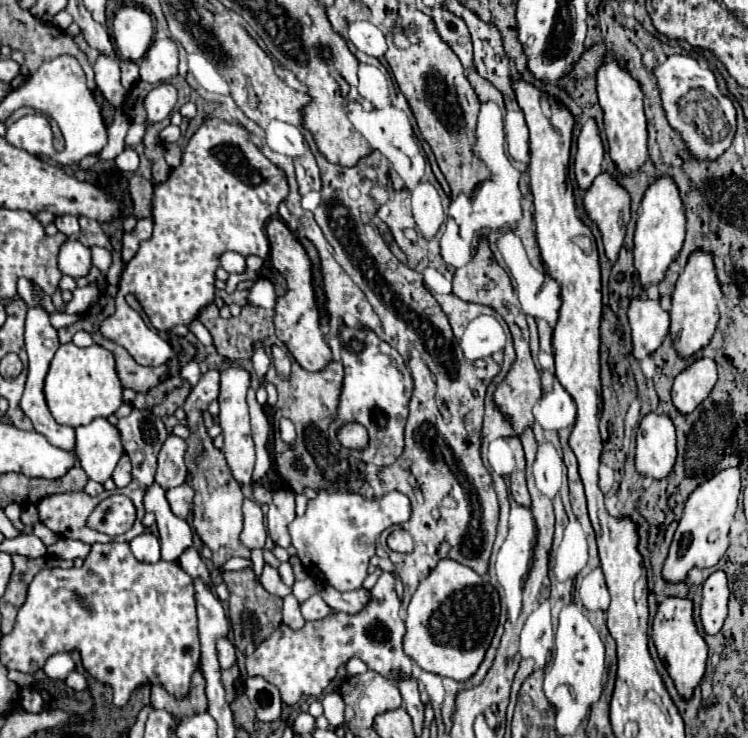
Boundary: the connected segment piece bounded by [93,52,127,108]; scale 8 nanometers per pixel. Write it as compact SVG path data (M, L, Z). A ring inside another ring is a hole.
M99 54L97 62L93 64L95 70L95 82L97 88L103 92L103 96L115 106L119 108L125 102L125 88L119 82L119 60L115 56L107 56L107 54Z

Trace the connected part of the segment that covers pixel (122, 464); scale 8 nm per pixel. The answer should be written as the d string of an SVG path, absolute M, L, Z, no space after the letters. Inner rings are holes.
M123 456L121 460L119 460L119 464L117 464L117 468L115 468L115 472L113 472L113 482L115 482L115 486L117 488L125 488L125 486L129 486L131 484L131 462L129 462L129 458L127 456Z

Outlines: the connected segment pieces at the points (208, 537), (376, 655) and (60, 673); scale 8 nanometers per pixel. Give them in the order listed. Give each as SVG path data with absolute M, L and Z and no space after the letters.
M209 370L201 376L199 384L191 390L189 398L185 400L185 412L191 428L191 438L187 438L187 454L185 462L187 468L191 470L193 476L193 490L195 490L195 500L193 500L193 526L199 534L199 538L213 550L213 564L215 568L221 568L229 558L233 556L243 556L249 558L251 550L245 548L239 540L241 530L243 530L243 514L241 514L241 504L243 504L243 492L237 480L233 478L227 460L221 450L217 450L207 436L207 430L201 420L201 412L209 408L213 400L219 396L219 370Z
M381 572L377 584L371 588L371 602L355 616L335 612L329 618L305 622L301 630L291 630L281 624L269 640L261 642L257 650L247 656L247 676L263 676L267 682L275 684L285 704L299 702L303 694L319 696L335 678L337 668L351 656L361 658L371 670L385 678L411 678L413 660L403 652L401 644L405 622L399 616L401 602L395 594L395 580L395 574Z
M65 652L65 654L55 654L55 656L51 656L47 662L45 662L45 666L43 666L43 670L45 670L45 674L49 676L49 678L59 678L59 680L65 680L67 678L67 674L71 672L75 668L75 664L73 664L73 660L71 660L71 656Z

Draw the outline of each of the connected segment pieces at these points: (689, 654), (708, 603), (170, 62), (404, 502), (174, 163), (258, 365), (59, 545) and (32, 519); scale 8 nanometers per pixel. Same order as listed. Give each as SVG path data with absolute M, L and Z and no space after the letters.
M667 596L663 602L659 602L651 636L659 652L659 658L665 662L671 678L675 680L679 694L683 698L691 698L693 688L705 674L705 662L707 662L707 642L695 626L693 602L689 598L677 598L677 596Z
M715 570L703 584L703 602L701 602L701 622L707 634L717 634L727 618L729 586L723 570Z
M157 38L141 58L141 80L159 84L177 76L177 44L171 38Z
M319 490L319 496L315 500L309 500L307 512L289 524L289 534L293 534L297 556L311 578L317 578L323 586L333 586L341 592L349 592L363 586L363 580L367 578L369 558L375 554L377 536L385 528L405 522L409 514L409 498L405 498L401 492L365 500L359 494Z
M167 144L167 148L165 148L165 162L171 168L177 168L181 164L181 148L177 144Z
M255 342L255 346L253 346L253 356L251 356L251 362L253 362L253 368L255 368L255 372L257 372L257 376L263 380L263 376L265 376L265 372L267 372L267 368L269 368L269 356L267 356L267 352L265 352L265 346L263 346L263 342Z
M59 538L53 546L49 546L49 552L57 558L63 560L75 560L75 558L85 558L89 554L91 546L81 542L81 540L69 540L69 538Z
M27 504L27 506L23 508L23 512L21 512L21 522L25 524L25 528L31 528L37 520L39 520L39 518L37 518L37 508L35 508L33 504Z

